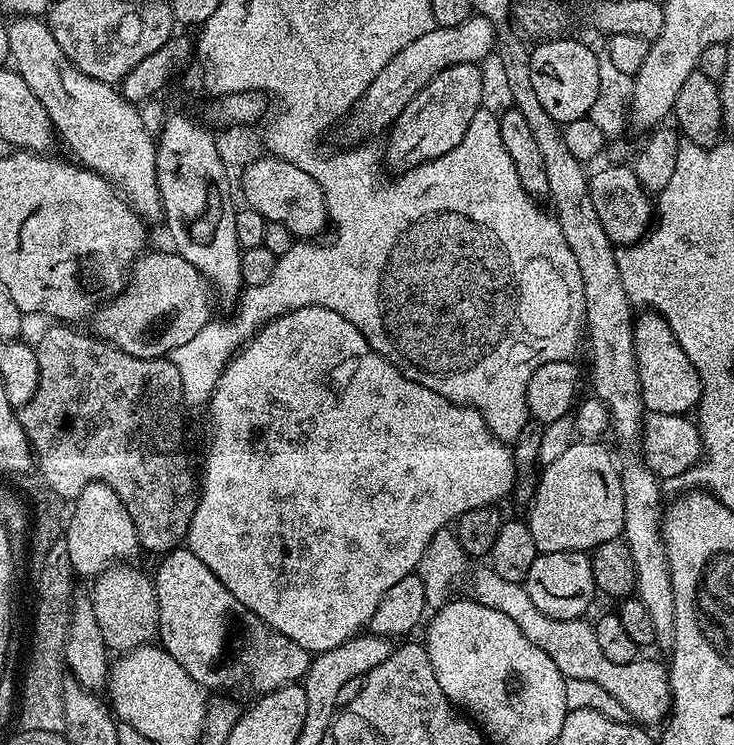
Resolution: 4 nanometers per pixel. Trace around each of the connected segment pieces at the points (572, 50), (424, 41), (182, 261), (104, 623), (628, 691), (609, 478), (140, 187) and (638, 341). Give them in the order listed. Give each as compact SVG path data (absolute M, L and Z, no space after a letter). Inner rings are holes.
M549 38L537 43L536 48L531 49L530 58L530 86L534 86L542 110L546 110L546 114L561 126L587 117L594 98L598 98L597 49L587 48L580 40L564 39Z
M472 15L466 18L466 22L461 22L459 26L446 26L438 28L433 26L429 32L414 38L410 46L398 50L382 70L378 70L378 78L370 82L368 91L356 101L355 108L352 109L343 125L344 136L348 142L364 142L371 132L383 133L391 129L392 124L410 106L410 100L435 75L438 75L447 67L460 63L470 63L479 65L488 55L493 55L498 44L496 36L497 25L484 16Z
M148 250L136 259L134 275L124 289L91 317L91 335L107 340L126 354L154 360L167 357L178 346L190 342L213 319L214 296L208 279L176 251L167 251Z
M128 562L112 565L91 581L92 605L102 638L113 653L123 654L143 648L158 636L158 598L153 577L139 572Z
M484 566L473 574L472 588L476 591L473 592L475 599L479 600L482 606L490 606L490 610L498 610L502 614L506 614L506 618L514 618L518 630L522 630L522 634L526 634L526 638L530 638L530 642L534 642L534 646L538 646L538 650L546 650L546 654L553 660L554 666L558 666L558 670L565 678L595 682L597 686L602 686L602 690L606 690L613 698L618 698L618 702L622 702L629 717L637 725L663 725L667 721L668 713L672 710L672 691L668 681L668 669L663 663L660 665L656 660L643 660L643 658L637 658L630 662L610 662L610 658L606 658L606 654L602 654L602 650L598 646L595 627L591 623L587 624L587 619L559 620L542 614L542 610L538 610L538 606L534 606L534 602L530 602L530 594L526 594L523 584L506 582L506 578L494 574L491 566Z
M573 442L569 448L562 450L559 458L554 458L554 462L543 465L542 471L539 473L536 482L536 492L533 494L528 516L526 515L526 523L530 534L534 538L534 546L537 553L542 552L587 552L591 553L592 549L596 548L600 543L610 542L611 539L619 537L624 531L624 495L622 494L622 482L620 481L621 469L615 468L612 465L612 456L603 448L603 443L600 442Z
M17 16L7 21L9 34L9 54L11 67L24 79L26 86L38 94L38 102L46 106L46 114L50 114L50 122L56 127L57 137L73 152L75 159L83 167L99 174L107 180L131 206L140 219L145 222L159 221L163 217L160 191L158 190L158 170L156 169L156 140L148 133L144 120L140 117L141 109L129 103L113 85L102 82L98 78L90 78L90 74L82 74L66 58L62 46L54 38L51 28L43 19L34 16Z
M655 310L641 311L633 323L632 338L645 409L648 412L679 416L691 413L691 408L693 411L699 405L704 387L695 366L690 358L686 358L686 350L682 350L682 346L674 338L674 330L670 330L666 318L662 318Z

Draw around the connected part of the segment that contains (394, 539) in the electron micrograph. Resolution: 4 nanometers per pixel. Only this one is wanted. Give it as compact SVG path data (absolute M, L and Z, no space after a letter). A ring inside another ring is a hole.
M302 306L298 310L290 310L286 314L275 316L270 323L265 324L224 365L218 382L212 388L212 395L206 405L206 411L212 415L212 441L208 444L208 457L204 460L202 487L199 489L196 509L188 527L186 546L209 568L210 574L214 574L214 578L218 578L218 582L222 582L222 586L226 586L226 590L230 590L230 594L234 594L234 598L238 598L238 602L242 602L244 609L253 612L262 623L267 624L269 628L273 628L281 636L298 642L298 646L302 646L310 654L334 650L334 646L342 646L342 642L346 642L361 630L367 629L374 610L378 608L378 602L386 594L386 590L390 590L390 586L395 586L397 582L402 582L402 578L413 575L419 569L422 554L426 552L426 546L432 541L434 533L449 527L466 510L474 510L487 504L499 505L501 503L499 500L503 496L511 497L513 495L514 485L518 479L518 469L516 460L512 456L511 447L505 441L492 435L492 431L486 426L483 414L477 408L466 408L462 404L455 404L446 398L442 398L440 394L434 394L434 390L426 390L426 386L422 386L413 380L407 380L385 356L379 356L368 345L366 338L358 330L358 326L346 322L346 318L342 318L342 314L334 314L334 310L326 310L326 306Z

